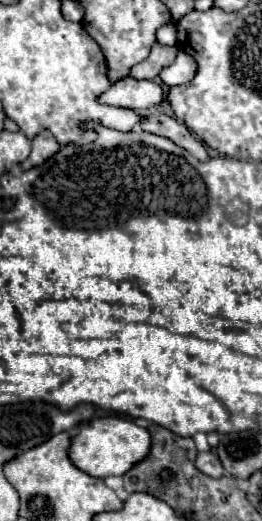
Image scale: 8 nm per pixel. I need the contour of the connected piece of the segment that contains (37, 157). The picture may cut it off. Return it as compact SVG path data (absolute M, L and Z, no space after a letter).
M43 130L41 134L37 134L33 138L33 150L31 150L31 156L21 164L23 170L29 170L29 168L35 168L37 164L43 164L49 156L55 156L59 152L59 144L55 140L55 136L49 132L49 130Z

